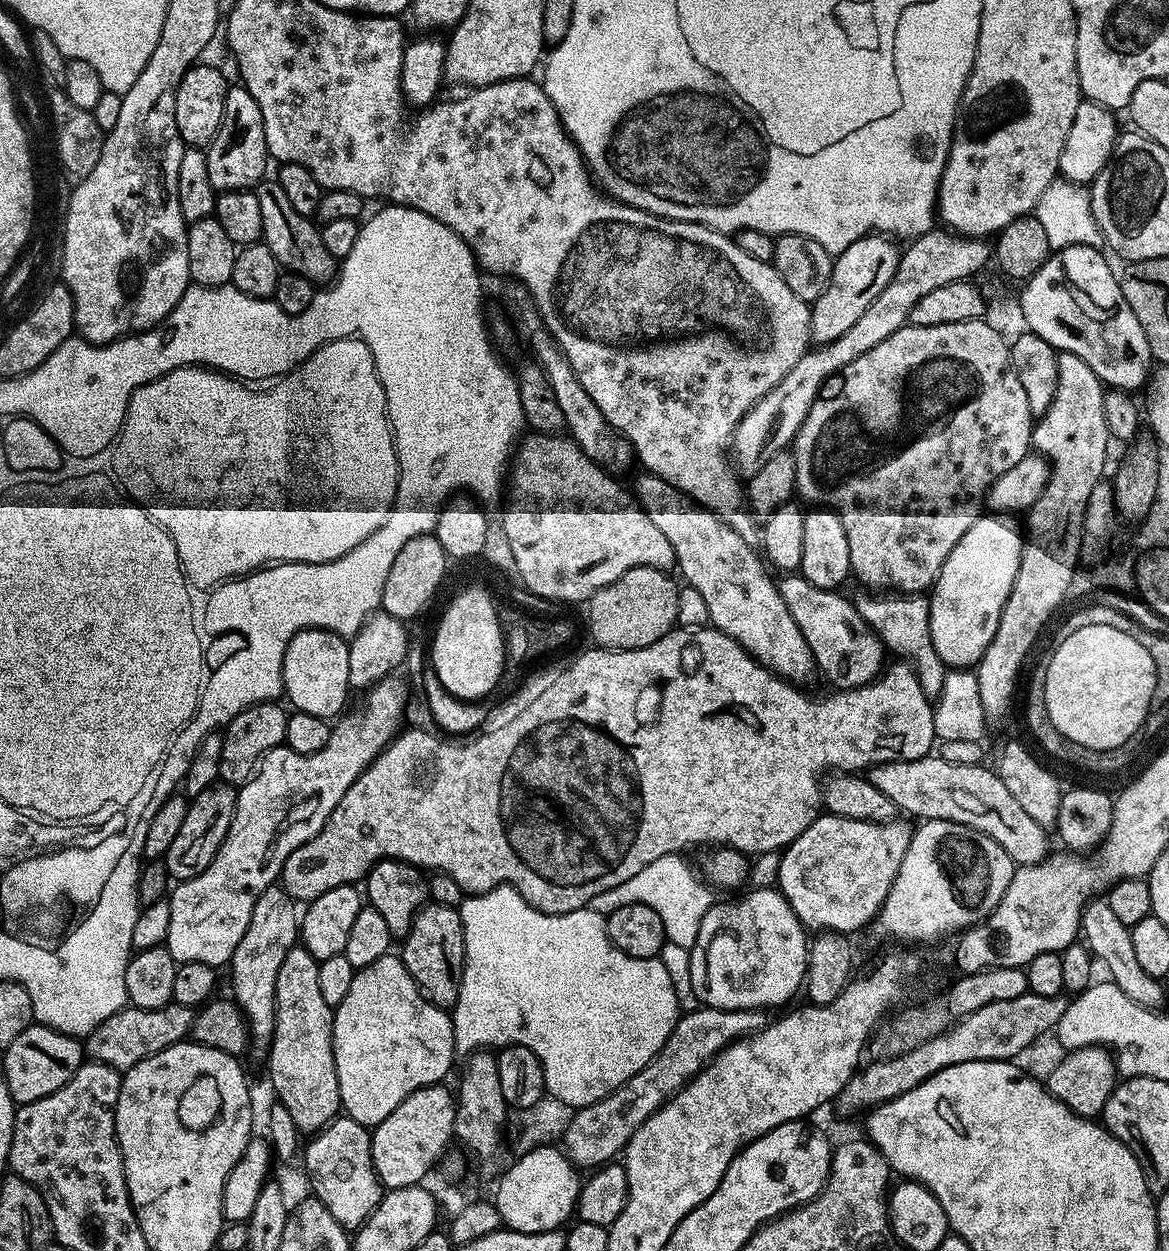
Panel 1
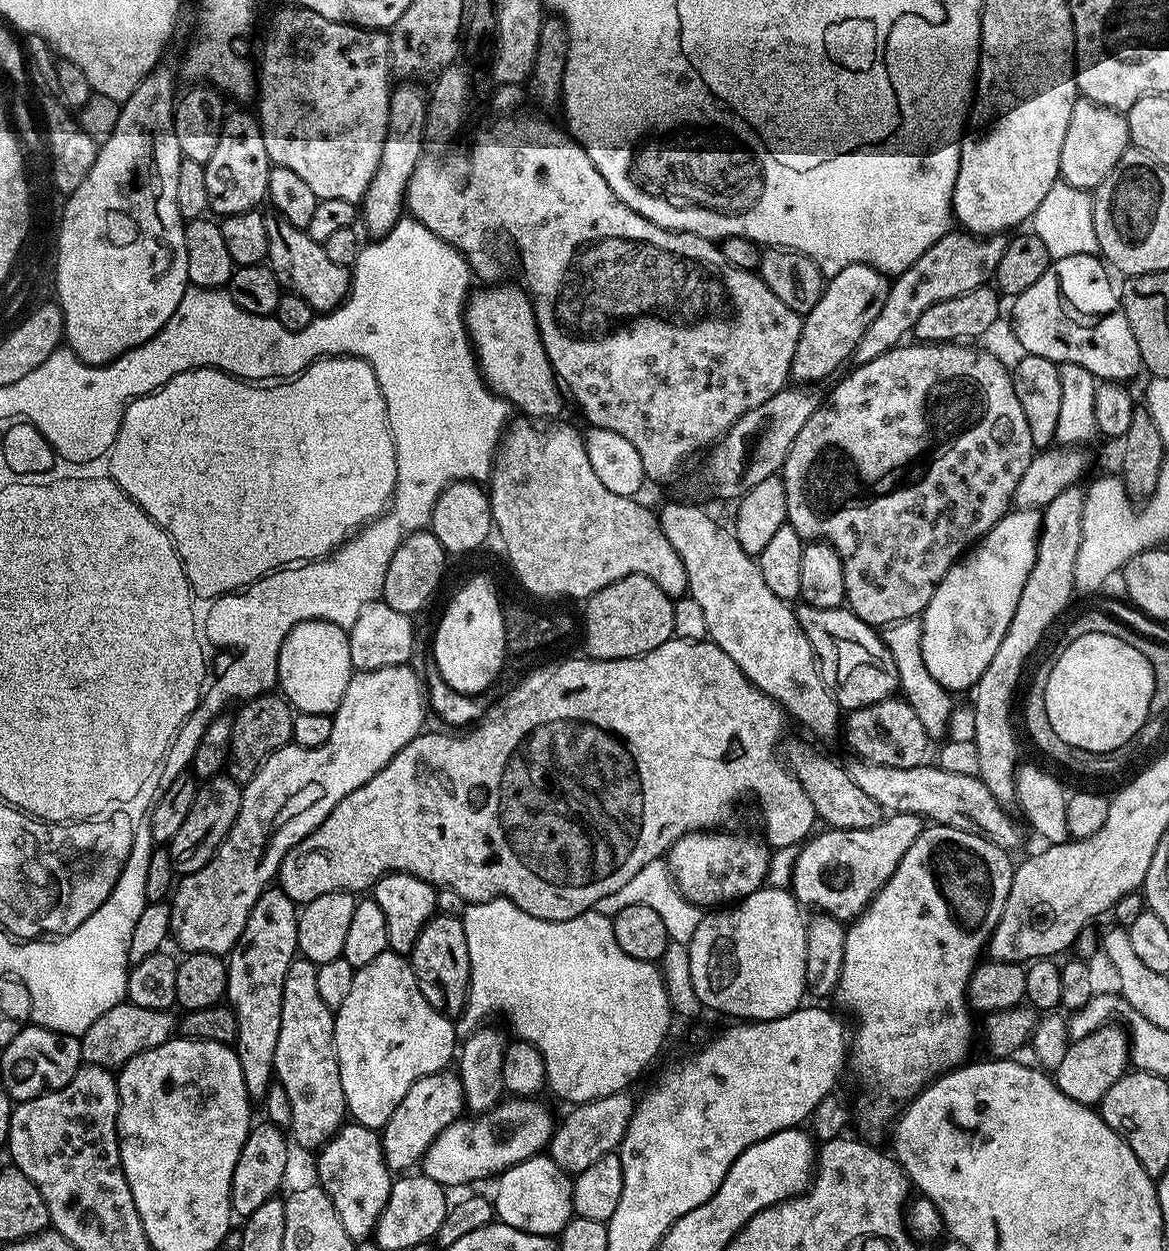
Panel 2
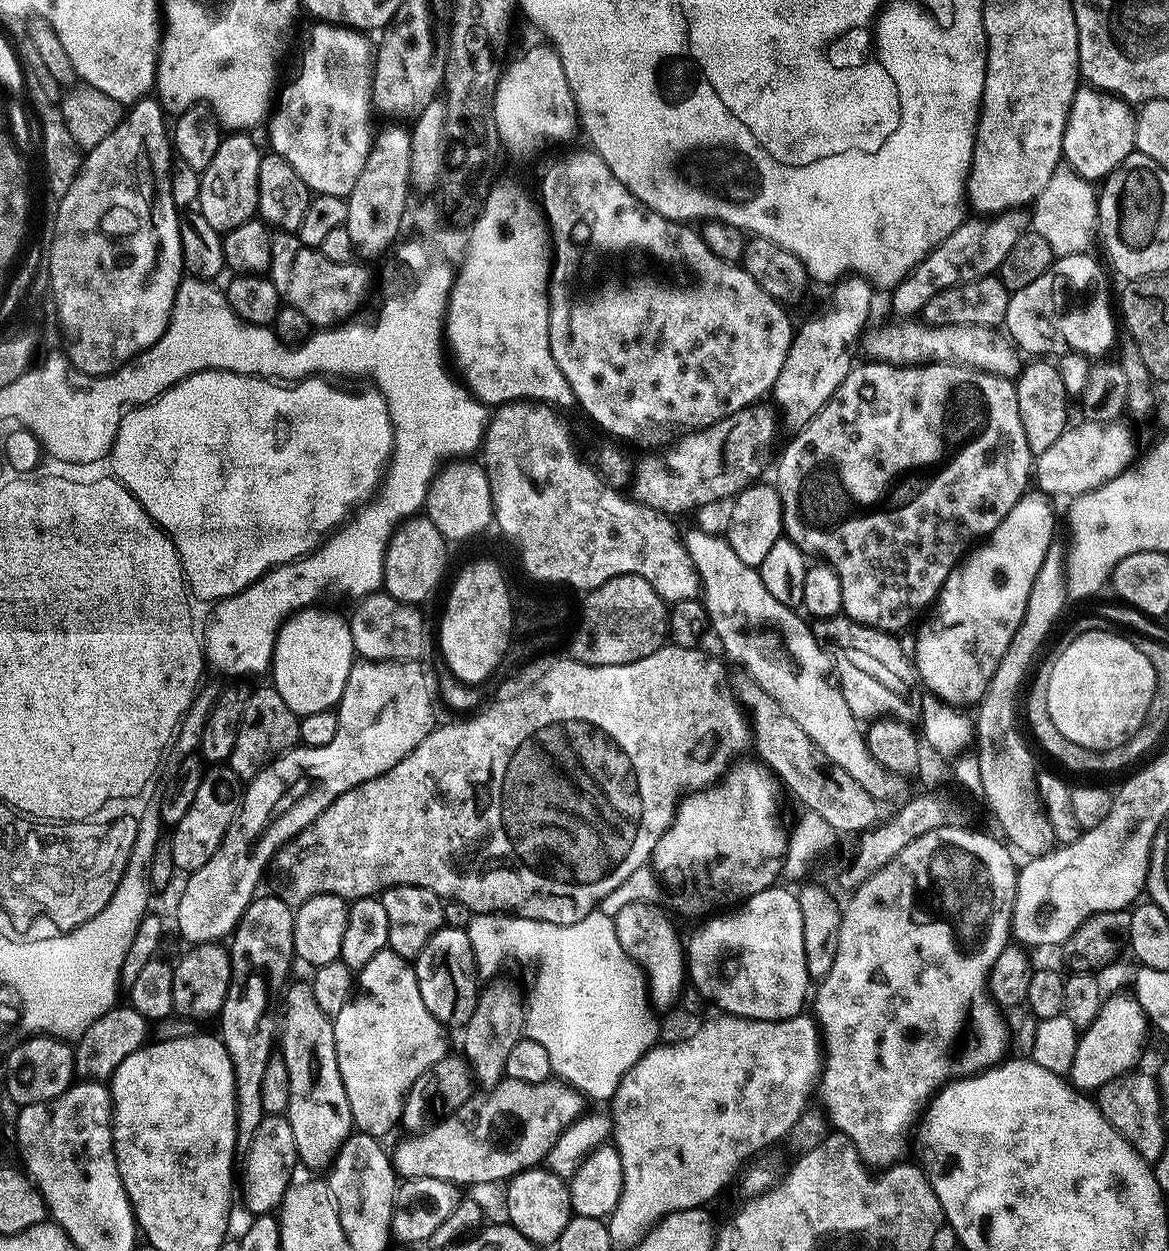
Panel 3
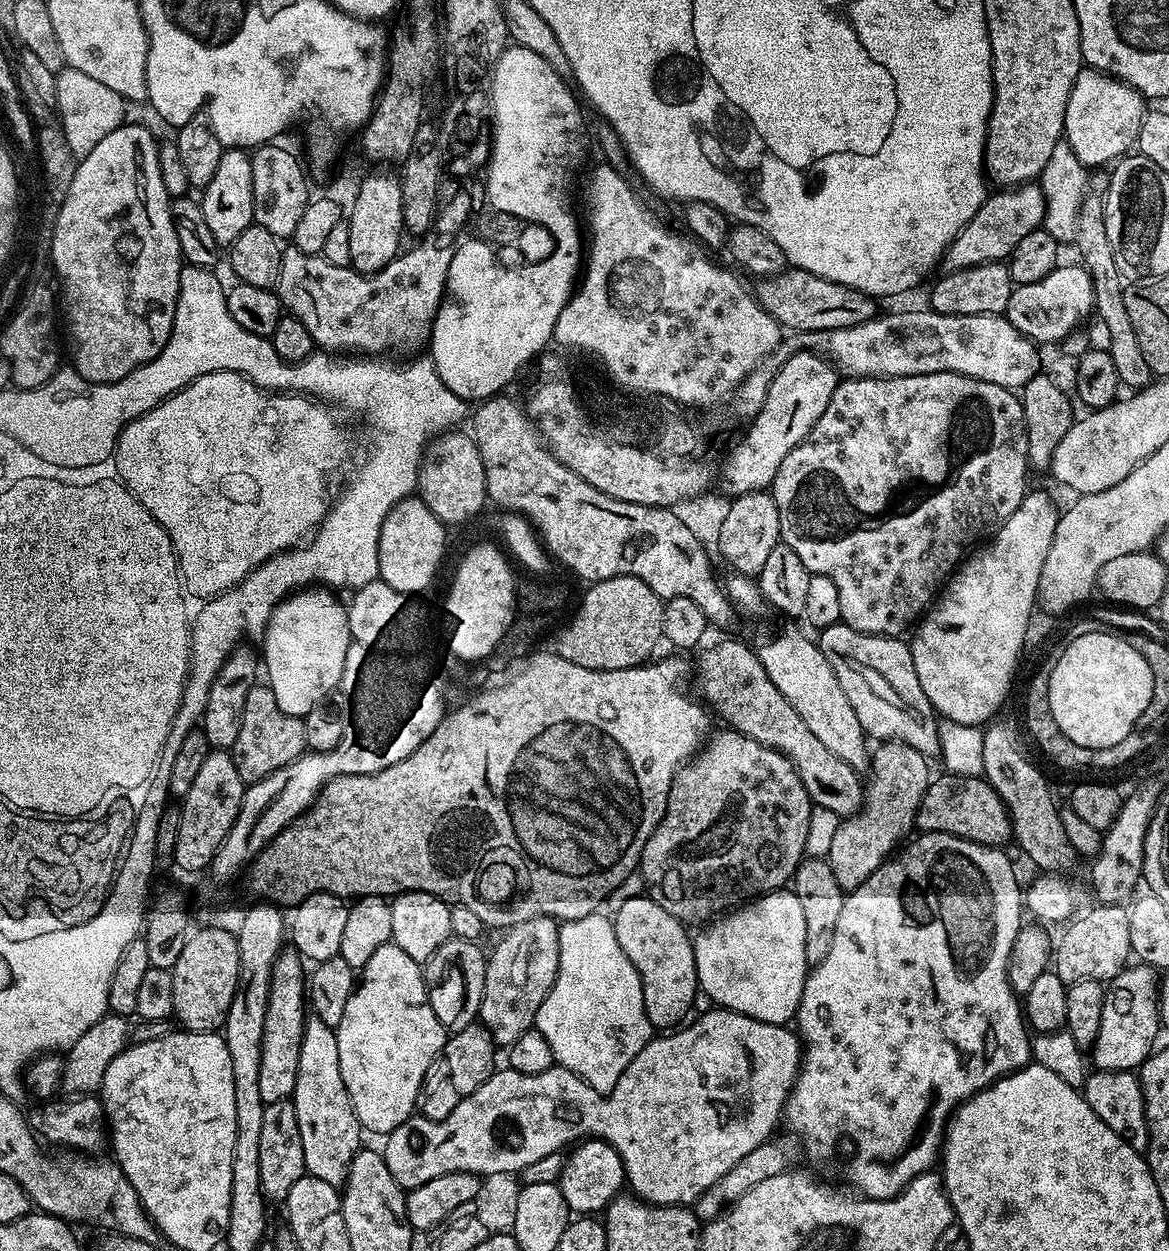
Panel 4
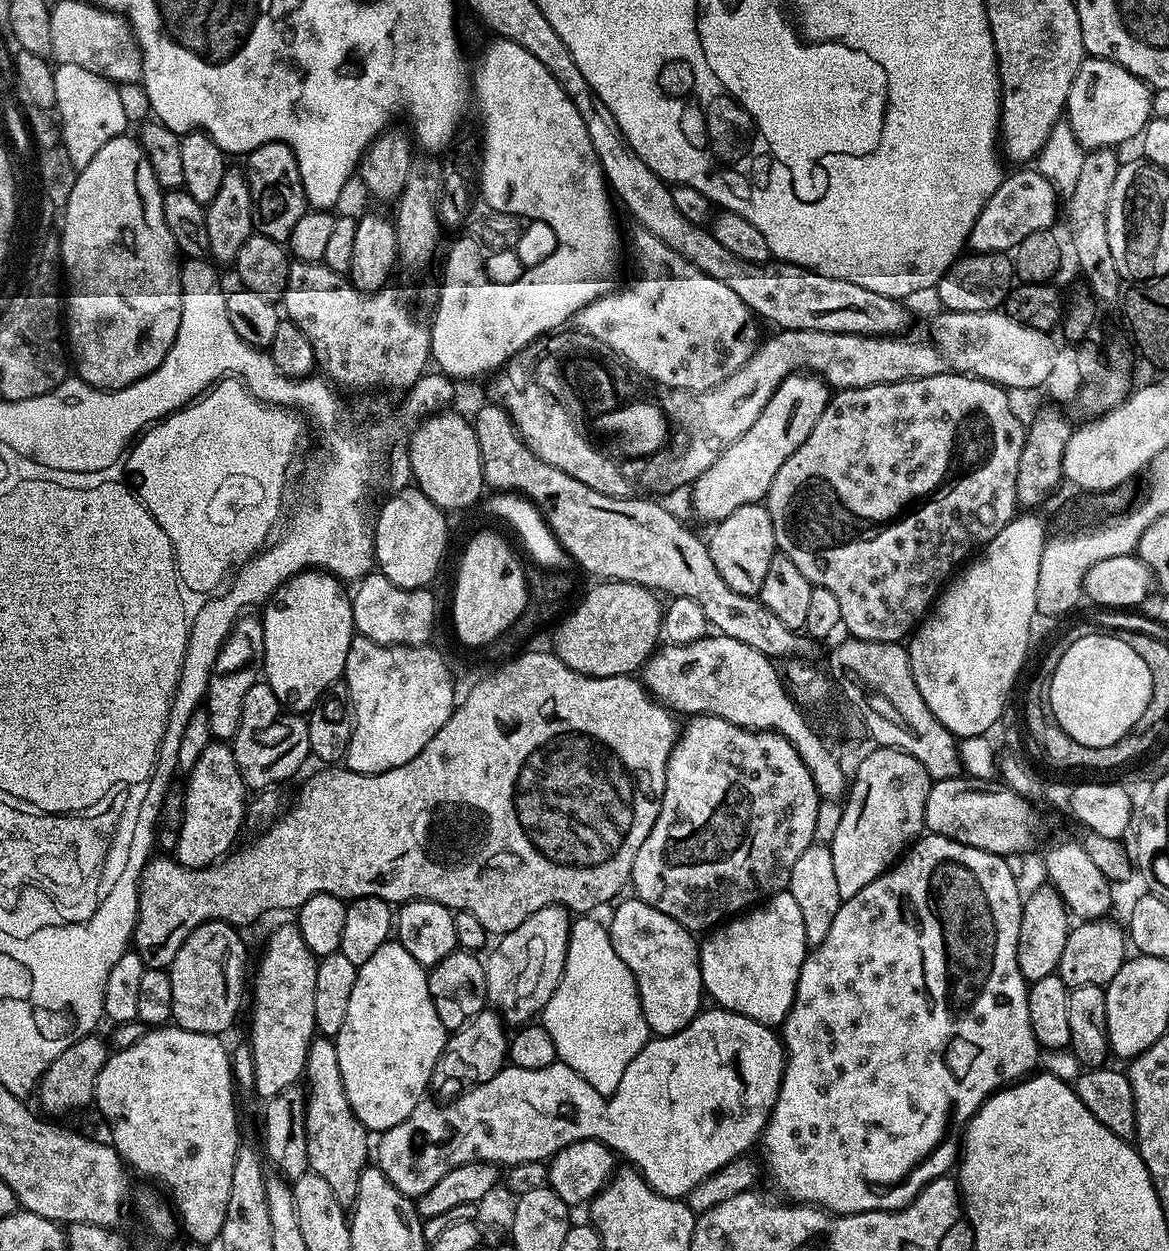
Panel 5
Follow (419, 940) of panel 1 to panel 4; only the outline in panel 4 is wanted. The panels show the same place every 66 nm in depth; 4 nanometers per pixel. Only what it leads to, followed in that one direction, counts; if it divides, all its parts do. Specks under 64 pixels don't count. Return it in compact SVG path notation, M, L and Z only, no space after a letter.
M475 940L442 942L428 960L423 961L424 985L428 1001L442 1026L449 1033L460 1032L477 1023L482 1002L482 986L486 982L486 952Z

